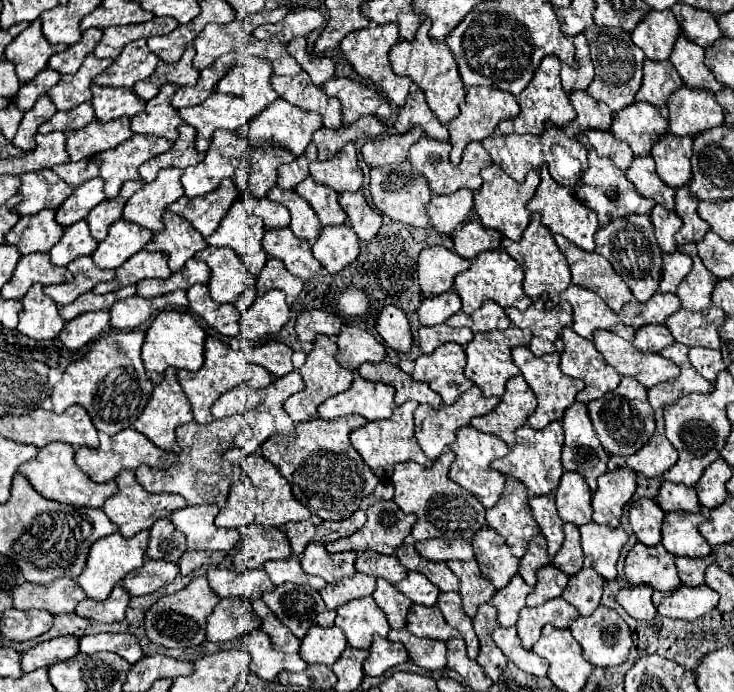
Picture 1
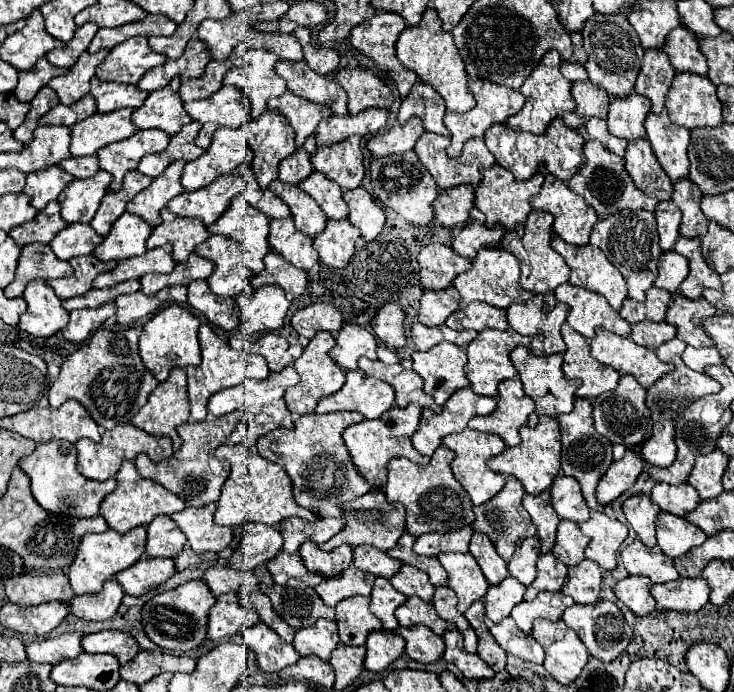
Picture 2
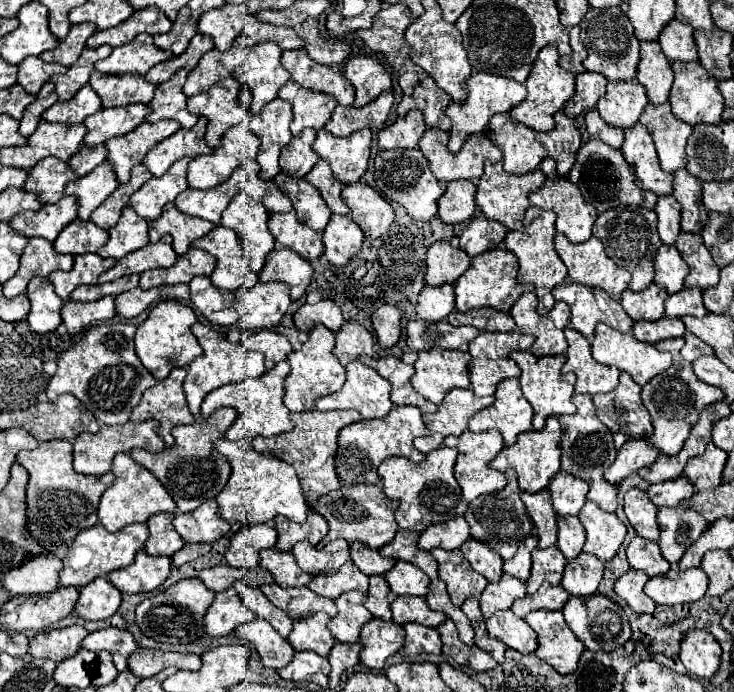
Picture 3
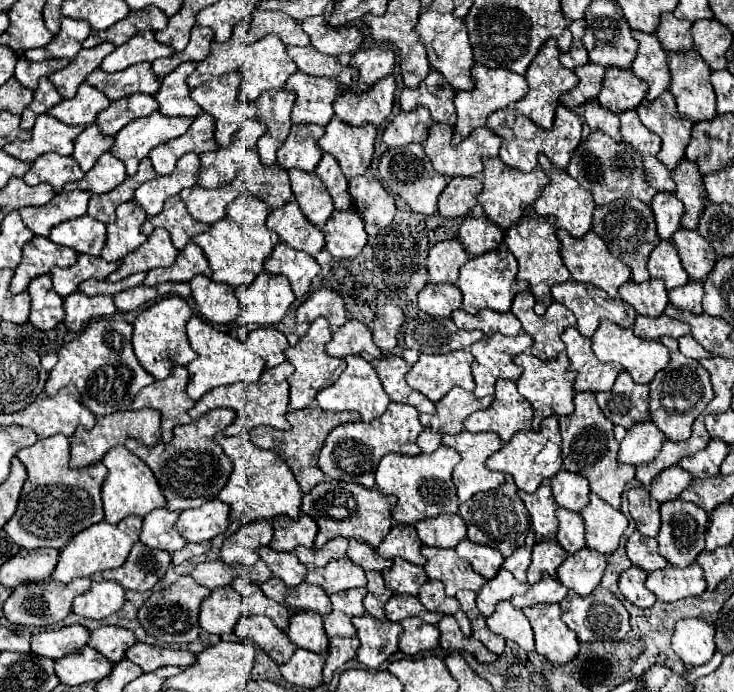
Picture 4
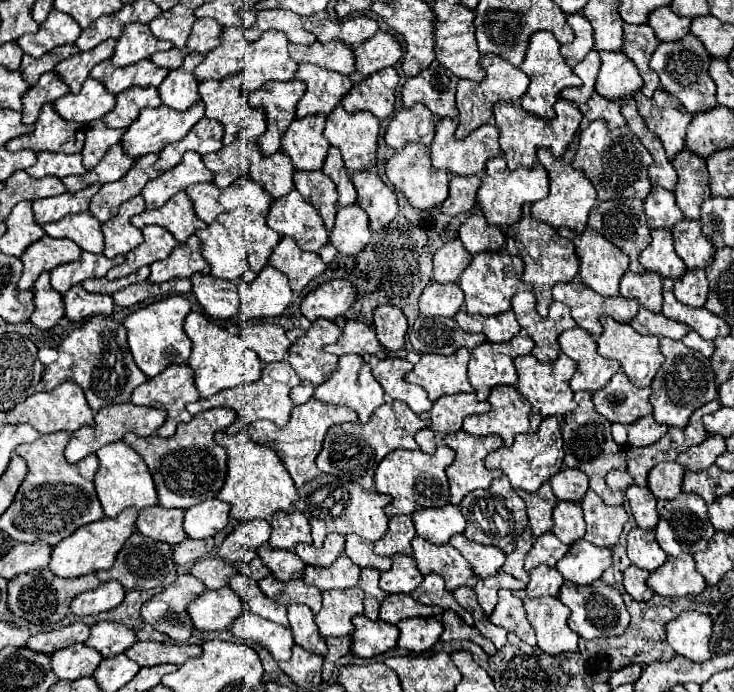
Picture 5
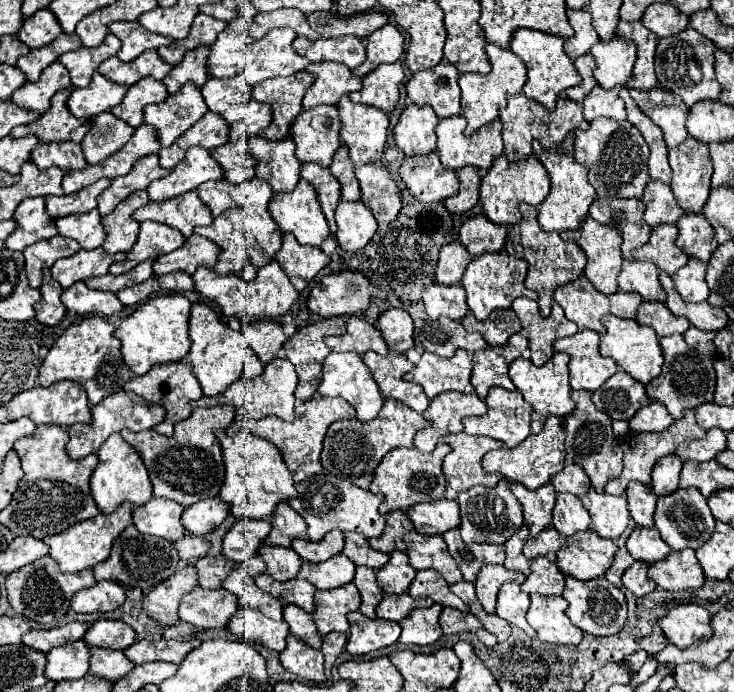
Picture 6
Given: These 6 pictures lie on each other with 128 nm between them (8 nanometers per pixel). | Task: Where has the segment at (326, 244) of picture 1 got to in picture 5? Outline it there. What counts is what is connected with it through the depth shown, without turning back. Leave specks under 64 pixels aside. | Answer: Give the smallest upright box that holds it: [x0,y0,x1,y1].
[330,206,370,254]

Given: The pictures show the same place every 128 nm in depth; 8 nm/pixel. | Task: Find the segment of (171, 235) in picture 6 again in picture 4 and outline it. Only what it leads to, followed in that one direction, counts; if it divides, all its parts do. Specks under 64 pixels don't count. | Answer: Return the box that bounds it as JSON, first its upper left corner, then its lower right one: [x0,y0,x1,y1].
[106,228,178,282]

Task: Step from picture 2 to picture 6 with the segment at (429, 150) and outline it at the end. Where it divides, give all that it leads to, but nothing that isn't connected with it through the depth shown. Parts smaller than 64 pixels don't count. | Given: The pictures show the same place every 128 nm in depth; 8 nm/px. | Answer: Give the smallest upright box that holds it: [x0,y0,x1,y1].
[436,115,502,172]

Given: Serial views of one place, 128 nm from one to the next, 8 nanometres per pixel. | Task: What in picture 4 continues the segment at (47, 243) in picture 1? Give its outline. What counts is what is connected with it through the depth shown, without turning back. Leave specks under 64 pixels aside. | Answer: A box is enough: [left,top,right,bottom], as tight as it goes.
[20,192,92,236]

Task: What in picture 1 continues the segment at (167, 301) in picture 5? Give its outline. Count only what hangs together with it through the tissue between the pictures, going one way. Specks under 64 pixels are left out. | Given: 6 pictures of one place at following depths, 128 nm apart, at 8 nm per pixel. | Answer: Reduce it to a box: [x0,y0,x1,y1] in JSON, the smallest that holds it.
[142,310,206,384]

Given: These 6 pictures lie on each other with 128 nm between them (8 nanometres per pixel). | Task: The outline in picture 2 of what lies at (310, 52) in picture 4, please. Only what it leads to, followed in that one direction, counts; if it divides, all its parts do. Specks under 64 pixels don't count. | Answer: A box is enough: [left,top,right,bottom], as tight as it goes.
[276,60,348,116]

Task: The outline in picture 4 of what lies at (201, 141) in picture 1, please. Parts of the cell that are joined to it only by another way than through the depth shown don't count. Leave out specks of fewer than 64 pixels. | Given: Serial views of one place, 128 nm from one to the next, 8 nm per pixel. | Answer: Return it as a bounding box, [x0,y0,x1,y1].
[192,72,246,146]

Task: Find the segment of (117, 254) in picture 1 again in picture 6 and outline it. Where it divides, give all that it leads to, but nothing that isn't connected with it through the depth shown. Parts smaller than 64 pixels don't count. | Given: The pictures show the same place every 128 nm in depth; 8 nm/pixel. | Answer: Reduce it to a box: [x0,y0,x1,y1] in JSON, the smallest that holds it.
[102,190,148,254]

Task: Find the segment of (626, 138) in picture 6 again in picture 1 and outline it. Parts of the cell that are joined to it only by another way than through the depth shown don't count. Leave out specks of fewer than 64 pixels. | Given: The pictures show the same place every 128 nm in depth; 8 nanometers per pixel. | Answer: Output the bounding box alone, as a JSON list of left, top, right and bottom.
[574,148,656,224]

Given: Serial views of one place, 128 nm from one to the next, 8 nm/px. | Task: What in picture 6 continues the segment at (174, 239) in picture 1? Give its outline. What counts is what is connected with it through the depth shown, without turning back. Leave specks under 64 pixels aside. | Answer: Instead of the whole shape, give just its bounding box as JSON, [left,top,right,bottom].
[132,192,214,236]

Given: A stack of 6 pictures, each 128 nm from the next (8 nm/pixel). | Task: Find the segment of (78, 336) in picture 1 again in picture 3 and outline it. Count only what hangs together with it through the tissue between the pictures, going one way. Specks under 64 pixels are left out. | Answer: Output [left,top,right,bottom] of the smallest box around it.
[62,296,116,336]

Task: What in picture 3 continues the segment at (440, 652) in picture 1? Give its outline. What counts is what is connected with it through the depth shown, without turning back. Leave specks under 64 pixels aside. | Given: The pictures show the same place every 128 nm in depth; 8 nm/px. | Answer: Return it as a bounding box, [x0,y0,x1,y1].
[402,622,442,654]

